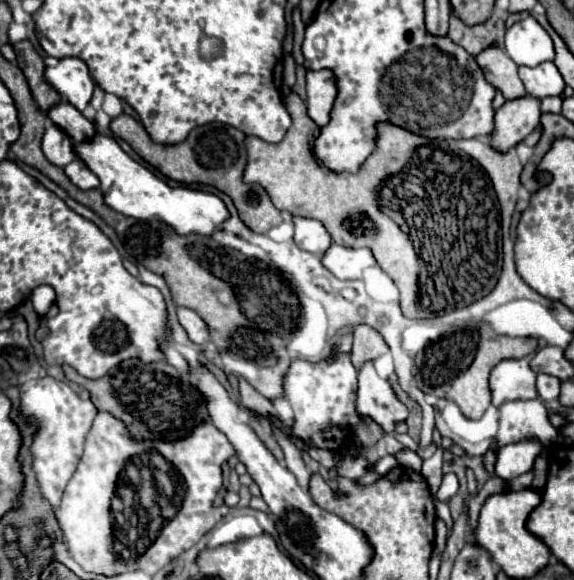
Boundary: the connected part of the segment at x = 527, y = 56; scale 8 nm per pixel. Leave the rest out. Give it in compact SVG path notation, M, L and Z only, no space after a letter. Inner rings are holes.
M533 17L517 21L507 29L505 51L517 65L527 67L537 67L539 63L555 59L555 49L549 33Z

